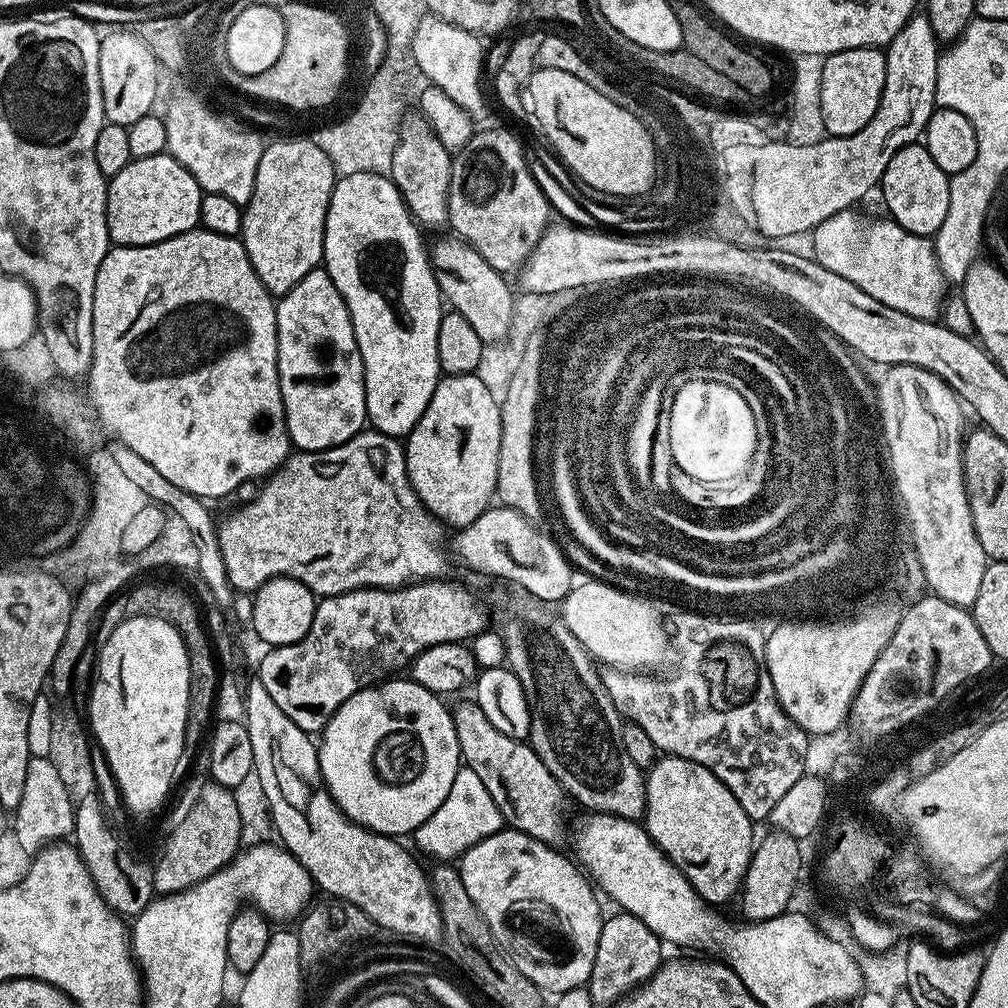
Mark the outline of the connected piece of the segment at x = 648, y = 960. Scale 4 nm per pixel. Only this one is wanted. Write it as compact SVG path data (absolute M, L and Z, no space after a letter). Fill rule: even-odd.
M617 911L617 916L609 915L602 926L602 934L598 938L598 954L594 954L594 970L590 970L590 978L586 985L593 1005L615 1005L617 1000L624 999L630 992L636 991L640 985L660 969L662 941L659 936L638 918L629 912Z

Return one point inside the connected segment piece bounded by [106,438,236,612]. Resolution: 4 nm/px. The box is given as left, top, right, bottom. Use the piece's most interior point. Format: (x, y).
(192, 509)

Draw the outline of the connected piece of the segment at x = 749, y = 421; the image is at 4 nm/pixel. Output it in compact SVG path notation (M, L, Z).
M690 381L668 414L670 432L666 448L679 471L709 486L732 482L744 474L755 454L756 430L754 414L737 390L722 382Z

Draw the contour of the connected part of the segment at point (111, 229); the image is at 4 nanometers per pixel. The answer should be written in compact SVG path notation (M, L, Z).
M161 154L132 160L108 180L106 222L109 241L116 246L142 246L189 232L200 224L201 195L190 170L173 156Z

